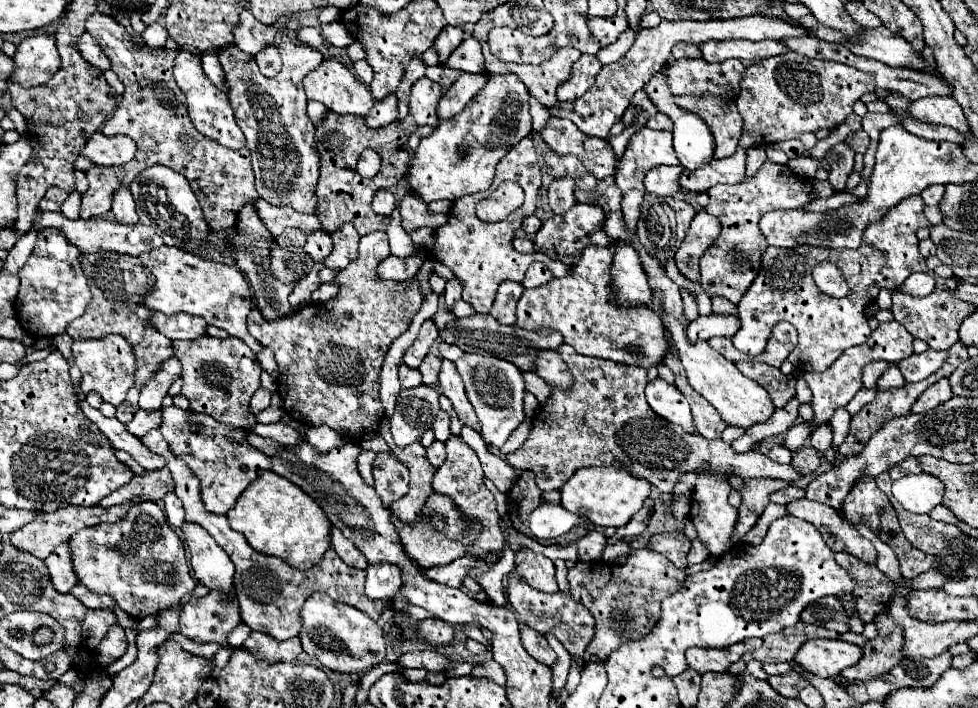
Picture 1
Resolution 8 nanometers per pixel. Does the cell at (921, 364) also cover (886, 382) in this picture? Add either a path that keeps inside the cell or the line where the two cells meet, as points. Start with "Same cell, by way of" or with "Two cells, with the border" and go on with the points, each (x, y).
Two cells, with the border (897, 366), (899, 368), (899, 371), (901, 371), (902, 376), (905, 377), (908, 383)

